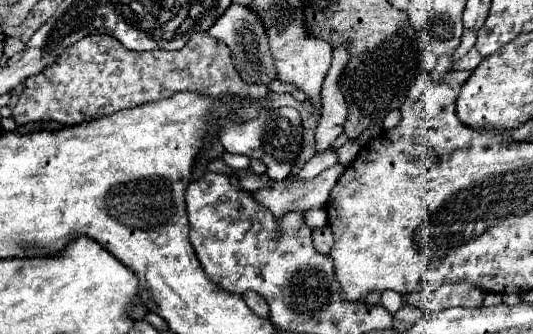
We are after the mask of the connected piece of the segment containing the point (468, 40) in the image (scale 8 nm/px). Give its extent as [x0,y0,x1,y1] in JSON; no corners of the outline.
[451,34,475,62]

